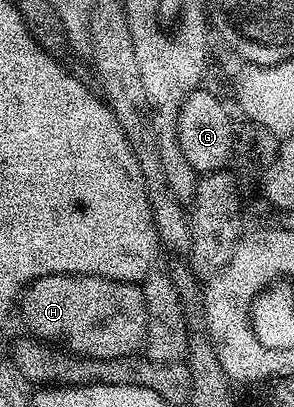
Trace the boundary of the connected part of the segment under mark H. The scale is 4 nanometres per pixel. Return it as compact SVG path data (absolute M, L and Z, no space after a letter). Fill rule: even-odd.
M43 276L24 289L18 300L18 312L24 315L24 324L29 328L31 335L41 342L53 342L52 340L64 340L69 353L85 358L122 358L141 351L144 336L148 332L148 315L146 314L146 298L144 289L139 283L126 280L107 280L104 276Z

